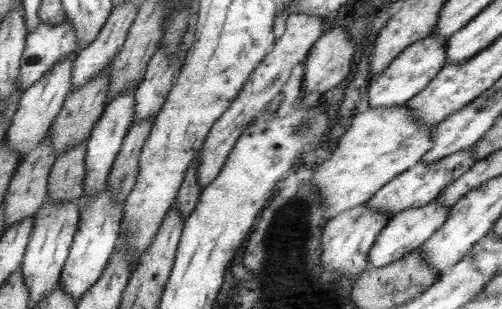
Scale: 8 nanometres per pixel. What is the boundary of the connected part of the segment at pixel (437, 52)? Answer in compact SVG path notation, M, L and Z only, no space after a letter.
M430 35L400 53L385 72L369 81L370 86L367 90L369 107L405 105L418 96L447 65L447 39L448 37L441 35Z

